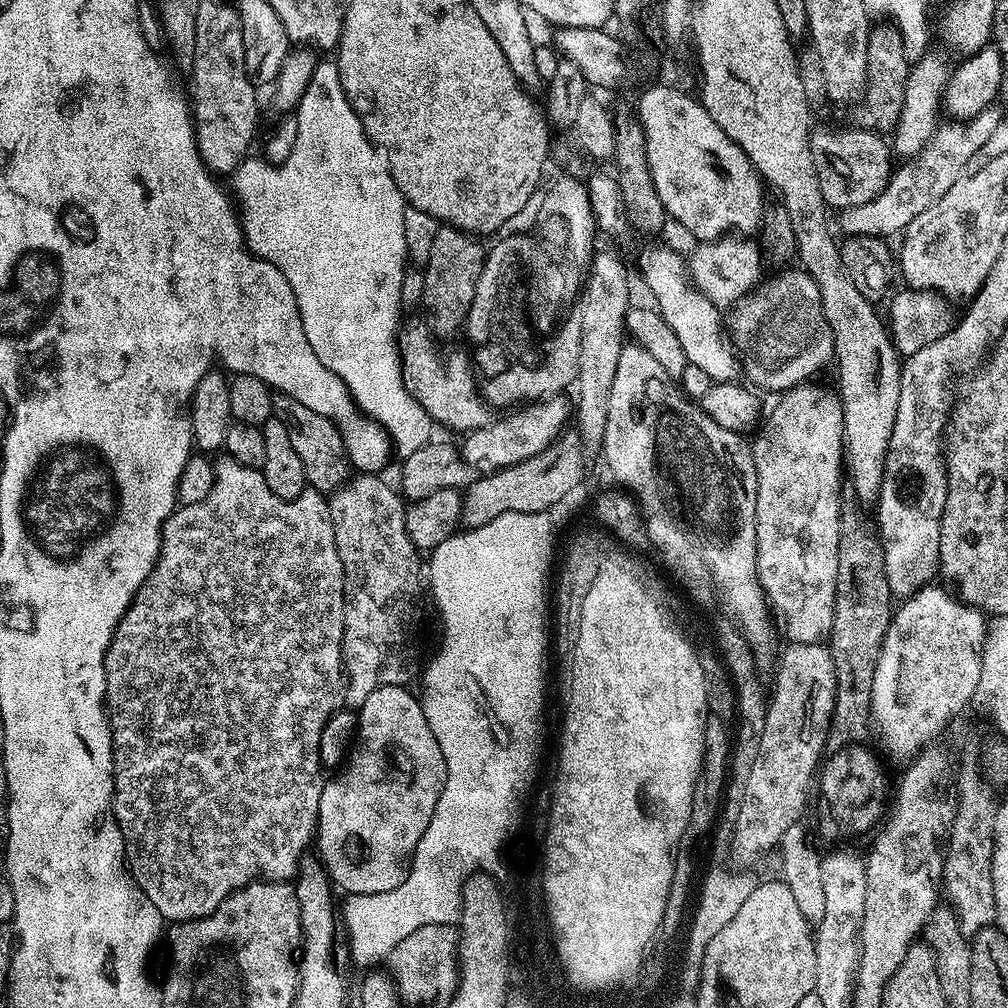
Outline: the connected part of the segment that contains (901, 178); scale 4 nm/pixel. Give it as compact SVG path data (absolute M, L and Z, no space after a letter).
M993 104L970 120L946 120L939 123L926 146L919 154L909 157L901 163L901 167L899 165L893 171L887 186L874 199L862 203L861 206L843 209L839 213L838 226L844 232L843 235L881 238L899 235L923 210L929 209L950 190L966 163L986 144L991 134L994 134L994 130L1004 119L1004 114L997 108Z

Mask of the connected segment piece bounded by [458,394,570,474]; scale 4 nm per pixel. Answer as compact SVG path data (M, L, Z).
M553 394L547 398L541 398L535 402L529 403L522 412L516 412L513 416L508 416L505 420L493 419L486 426L476 428L472 432L467 433L463 437L464 440L461 444L458 444L458 451L460 457L467 462L477 473L485 474L496 472L500 468L512 467L516 463L530 458L532 455L538 454L540 451L544 451L549 444L551 444L555 438L565 431L566 425L570 420L570 400L568 404L567 395Z

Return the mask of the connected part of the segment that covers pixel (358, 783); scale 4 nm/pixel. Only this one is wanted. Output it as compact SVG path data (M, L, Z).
M387 684L370 698L358 709L356 718L356 734L354 743L346 757L346 763L335 773L336 776L325 779L324 789L320 795L320 805L318 806L318 818L316 819L316 840L320 842L319 859L322 861L333 885L337 889L345 888L348 894L382 894L386 890L394 890L394 886L402 886L404 879L410 874L410 861L412 853L416 851L418 842L422 834L426 834L426 826L430 826L430 818L434 814L434 806L438 806L438 798L444 789L446 782L446 762L442 758L442 750L438 750L438 738L434 738L434 730L430 730L430 722L424 713L417 693L407 692L409 689L403 684Z

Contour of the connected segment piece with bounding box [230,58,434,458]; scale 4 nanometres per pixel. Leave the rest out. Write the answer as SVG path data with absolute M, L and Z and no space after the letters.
M335 59L320 60L313 71L313 77L309 80L301 100L294 109L294 115L298 124L298 136L295 139L294 150L284 162L278 165L265 163L264 176L252 176L251 159L244 160L230 174L230 192L238 205L239 215L242 217L242 227L244 229L244 243L247 244L251 252L258 258L278 266L282 274L286 274L286 282L290 282L290 290L294 290L298 310L302 318L302 326L306 330L306 342L310 342L310 350L318 354L318 362L326 366L326 370L334 370L338 378L342 378L344 385L348 387L348 392L352 396L352 401L356 403L357 409L369 420L376 421L388 431L388 438L397 457L403 458L414 454L414 450L422 450L433 439L432 428L434 421L422 410L422 406L408 393L408 387L404 385L404 373L400 363L400 350L398 347L398 329L401 327L400 312L402 305L400 295L402 294L402 280L406 269L408 251L406 250L406 230L402 227L402 218L406 201L404 195L398 190L394 178L388 169L388 161L384 159L379 148L372 143L366 134L358 114L350 106L346 94L342 90L342 78L336 65Z

